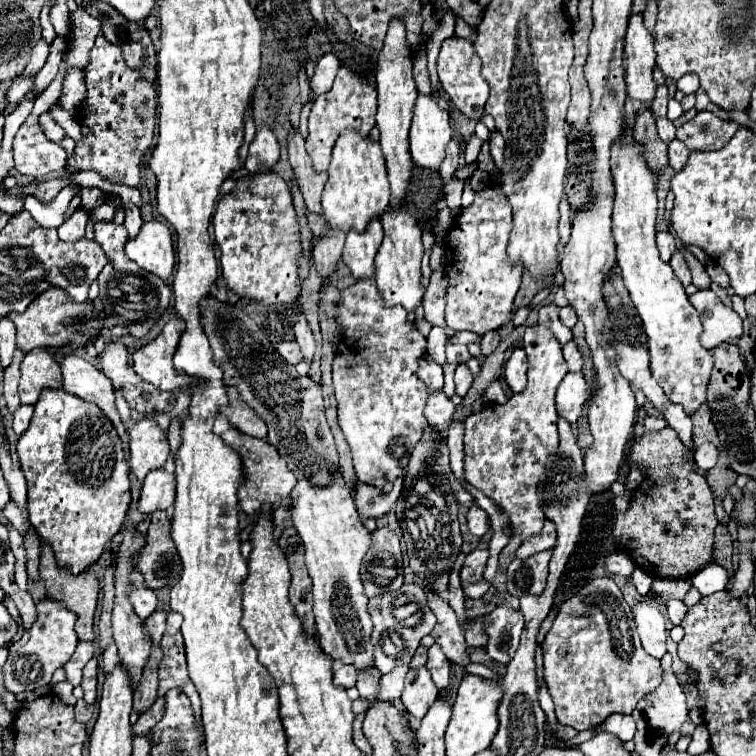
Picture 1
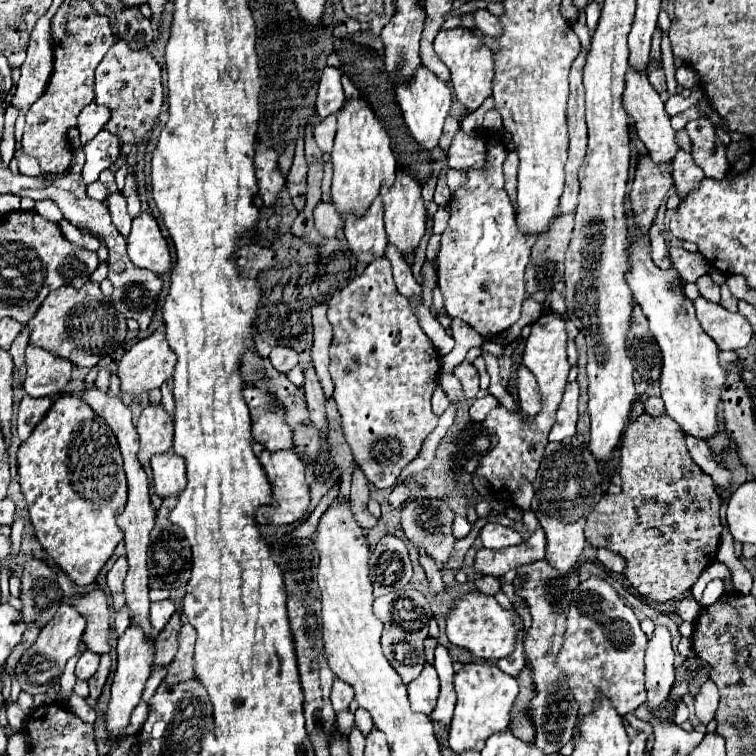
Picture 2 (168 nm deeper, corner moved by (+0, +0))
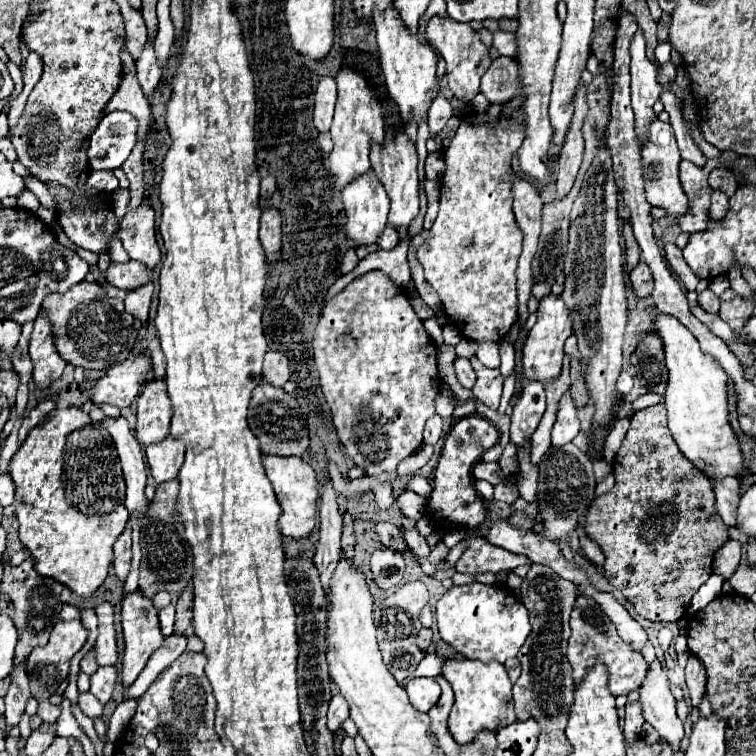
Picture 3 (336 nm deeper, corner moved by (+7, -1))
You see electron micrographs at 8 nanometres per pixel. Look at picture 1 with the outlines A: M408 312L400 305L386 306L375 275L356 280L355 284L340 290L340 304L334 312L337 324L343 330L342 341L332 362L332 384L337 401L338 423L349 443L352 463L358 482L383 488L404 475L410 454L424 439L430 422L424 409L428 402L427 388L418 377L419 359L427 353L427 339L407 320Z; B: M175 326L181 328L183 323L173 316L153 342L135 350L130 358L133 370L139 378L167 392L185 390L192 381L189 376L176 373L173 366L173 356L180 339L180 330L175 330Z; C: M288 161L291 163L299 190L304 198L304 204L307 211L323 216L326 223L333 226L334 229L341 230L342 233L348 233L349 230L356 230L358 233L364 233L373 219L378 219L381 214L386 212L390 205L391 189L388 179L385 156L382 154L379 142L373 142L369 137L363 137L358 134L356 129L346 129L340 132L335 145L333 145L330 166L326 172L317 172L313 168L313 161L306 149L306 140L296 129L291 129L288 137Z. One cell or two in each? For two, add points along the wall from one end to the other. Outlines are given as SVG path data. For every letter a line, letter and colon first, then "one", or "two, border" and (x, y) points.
A: one
B: one
C: two, border (328, 171), (321, 192), (323, 215)

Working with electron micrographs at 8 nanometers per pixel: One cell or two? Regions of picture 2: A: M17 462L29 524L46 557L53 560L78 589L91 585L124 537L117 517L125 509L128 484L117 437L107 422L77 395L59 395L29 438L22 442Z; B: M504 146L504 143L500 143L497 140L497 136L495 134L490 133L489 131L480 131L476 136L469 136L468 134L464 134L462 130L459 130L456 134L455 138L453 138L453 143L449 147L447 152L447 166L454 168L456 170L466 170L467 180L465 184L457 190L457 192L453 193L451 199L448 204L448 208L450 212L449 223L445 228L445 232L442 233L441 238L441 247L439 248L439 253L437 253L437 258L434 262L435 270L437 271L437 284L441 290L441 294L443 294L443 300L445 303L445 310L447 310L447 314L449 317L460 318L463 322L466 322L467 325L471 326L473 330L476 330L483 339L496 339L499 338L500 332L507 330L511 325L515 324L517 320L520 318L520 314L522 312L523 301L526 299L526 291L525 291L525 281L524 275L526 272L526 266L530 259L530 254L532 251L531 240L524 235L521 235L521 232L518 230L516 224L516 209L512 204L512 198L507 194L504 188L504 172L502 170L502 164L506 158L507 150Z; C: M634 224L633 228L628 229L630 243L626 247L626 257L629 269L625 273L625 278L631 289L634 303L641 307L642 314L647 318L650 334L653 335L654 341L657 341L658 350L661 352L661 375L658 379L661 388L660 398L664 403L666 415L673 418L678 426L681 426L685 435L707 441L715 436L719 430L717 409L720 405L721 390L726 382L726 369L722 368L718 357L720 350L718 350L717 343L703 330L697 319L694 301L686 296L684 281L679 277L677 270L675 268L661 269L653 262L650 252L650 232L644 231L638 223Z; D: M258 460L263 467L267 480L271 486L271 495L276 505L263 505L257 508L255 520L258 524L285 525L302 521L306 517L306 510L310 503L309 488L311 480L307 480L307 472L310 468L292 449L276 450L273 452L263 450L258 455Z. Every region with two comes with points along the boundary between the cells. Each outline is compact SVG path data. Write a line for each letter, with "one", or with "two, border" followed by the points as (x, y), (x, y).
A: one
B: one
C: one
D: one

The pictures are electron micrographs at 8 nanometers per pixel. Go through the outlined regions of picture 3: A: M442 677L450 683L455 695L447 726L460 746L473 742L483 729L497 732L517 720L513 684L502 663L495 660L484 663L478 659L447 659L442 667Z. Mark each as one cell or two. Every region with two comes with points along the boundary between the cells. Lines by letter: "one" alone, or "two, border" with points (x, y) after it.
A: one

